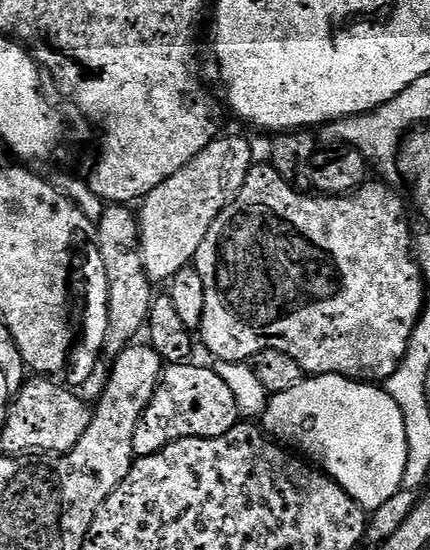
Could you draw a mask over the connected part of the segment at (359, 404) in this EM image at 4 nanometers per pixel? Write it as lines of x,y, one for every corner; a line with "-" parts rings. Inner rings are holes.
310,375
291,386
291,390
272,393
259,417
259,424
270,437
273,435
279,443
294,448
306,461
330,476
366,513
373,514
376,508
383,507
402,491
408,450
403,414
391,394
376,383
362,383
343,376

